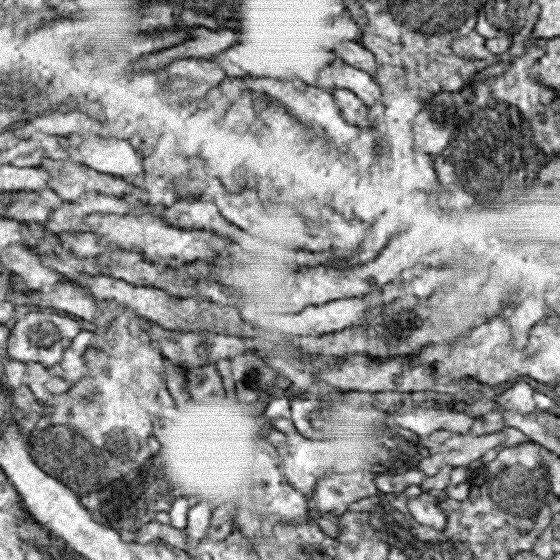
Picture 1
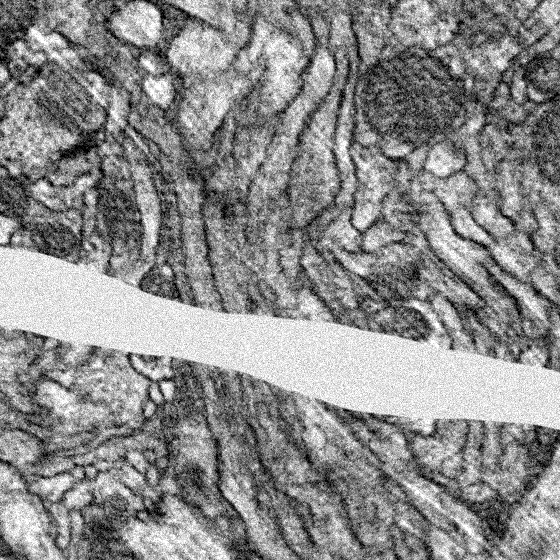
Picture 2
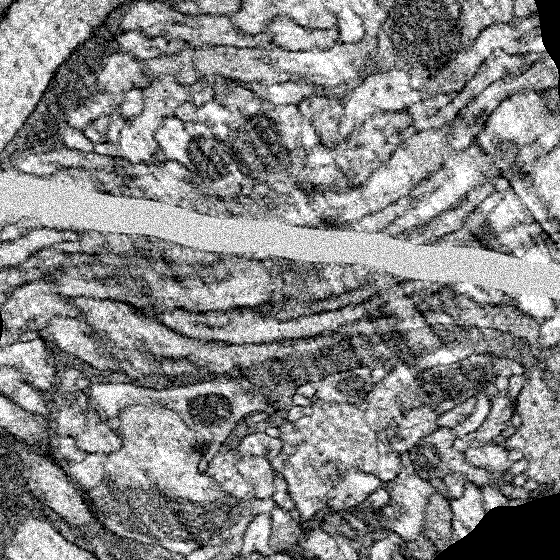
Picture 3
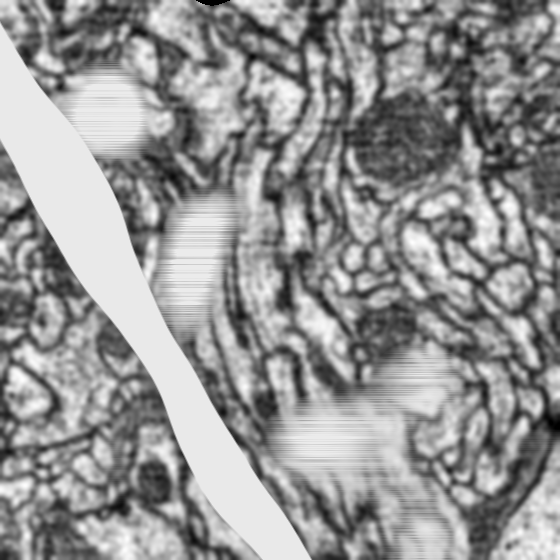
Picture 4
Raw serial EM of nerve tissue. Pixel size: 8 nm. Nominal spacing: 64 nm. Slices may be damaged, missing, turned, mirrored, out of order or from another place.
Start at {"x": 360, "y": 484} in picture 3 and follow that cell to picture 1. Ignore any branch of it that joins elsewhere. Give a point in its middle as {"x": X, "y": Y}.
{"x": 272, "y": 494}

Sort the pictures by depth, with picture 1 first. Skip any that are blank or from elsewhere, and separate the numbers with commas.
1, 2, 4, 3

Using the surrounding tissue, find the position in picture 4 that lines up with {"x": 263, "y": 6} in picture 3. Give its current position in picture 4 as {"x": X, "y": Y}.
{"x": 506, "y": 267}

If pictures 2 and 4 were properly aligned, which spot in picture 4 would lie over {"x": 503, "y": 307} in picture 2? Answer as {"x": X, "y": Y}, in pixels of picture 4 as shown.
{"x": 502, "y": 354}

